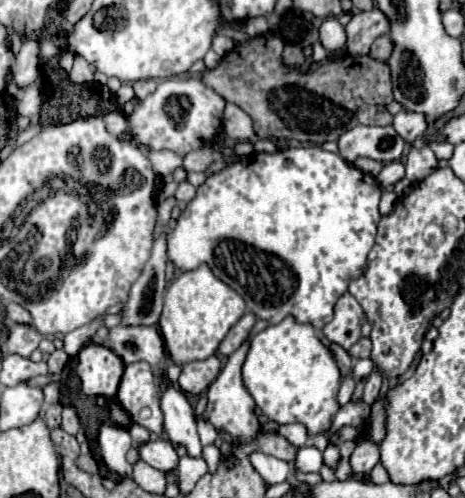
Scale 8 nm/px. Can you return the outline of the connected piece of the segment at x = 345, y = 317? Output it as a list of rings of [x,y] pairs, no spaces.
[[[345,292],[337,300],[335,316],[323,328],[323,334],[331,342],[337,342],[345,350],[349,350],[361,338],[361,320],[363,320],[363,310],[361,310],[359,302],[349,292]]]

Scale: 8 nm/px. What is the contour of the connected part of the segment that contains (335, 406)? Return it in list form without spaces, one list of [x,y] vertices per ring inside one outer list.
[[[293,316],[267,326],[251,340],[243,364],[243,382],[269,420],[277,424],[299,422],[307,428],[307,436],[327,434],[341,408],[337,400],[341,372],[333,352],[317,338],[311,324],[301,324]]]

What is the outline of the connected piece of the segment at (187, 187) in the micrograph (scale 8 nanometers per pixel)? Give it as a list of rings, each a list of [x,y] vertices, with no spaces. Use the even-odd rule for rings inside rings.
[[[181,182],[179,184],[179,188],[177,188],[177,192],[175,192],[175,200],[177,202],[189,202],[191,198],[193,198],[193,194],[195,194],[195,186],[191,186],[189,182]]]

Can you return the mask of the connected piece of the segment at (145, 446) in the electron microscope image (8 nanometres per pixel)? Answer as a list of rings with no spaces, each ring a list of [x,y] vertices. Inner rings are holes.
[[[147,440],[143,444],[137,446],[137,452],[139,452],[139,458],[145,460],[147,464],[163,470],[167,474],[167,480],[169,482],[175,482],[175,468],[177,468],[177,462],[179,462],[179,456],[173,448],[173,444],[169,440]]]

